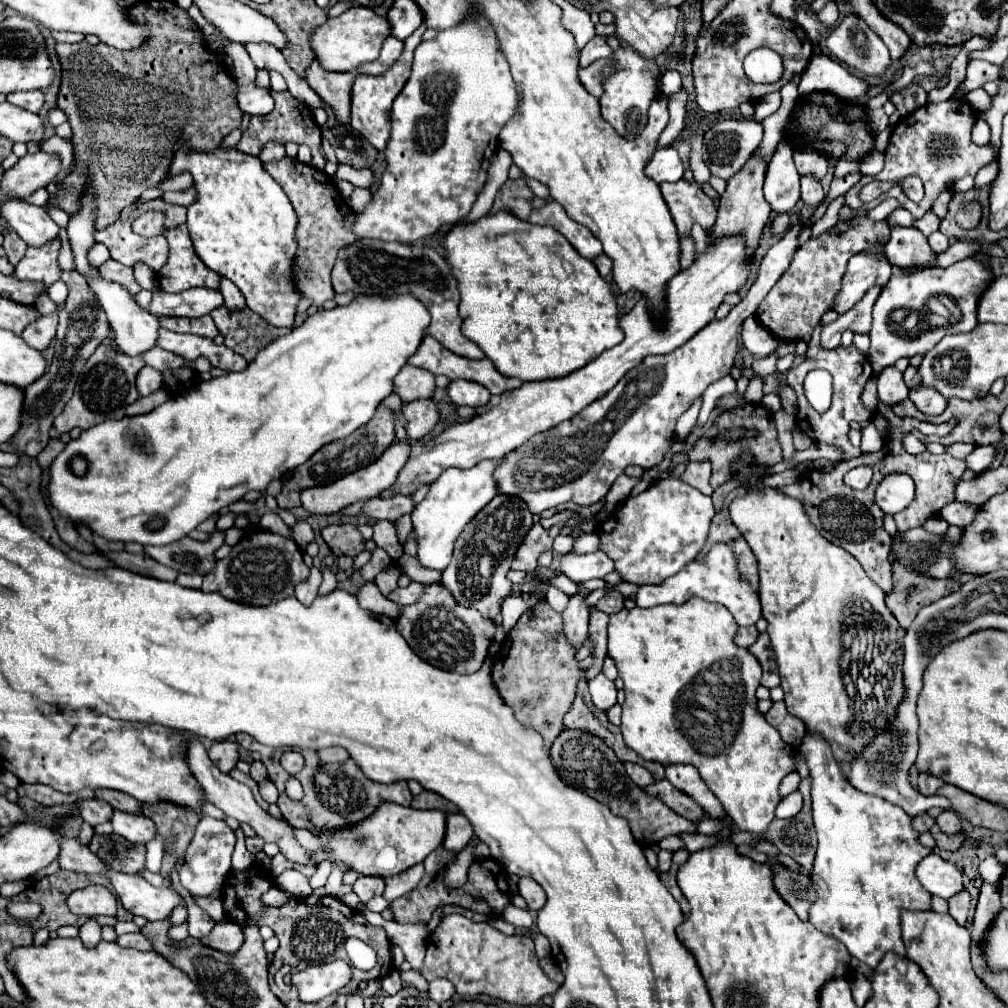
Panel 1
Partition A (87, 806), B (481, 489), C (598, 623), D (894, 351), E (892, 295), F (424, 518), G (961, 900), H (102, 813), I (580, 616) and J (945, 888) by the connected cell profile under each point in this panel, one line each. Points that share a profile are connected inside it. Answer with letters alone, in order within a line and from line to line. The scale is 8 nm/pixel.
A H
B F
C
D E
G
I
J

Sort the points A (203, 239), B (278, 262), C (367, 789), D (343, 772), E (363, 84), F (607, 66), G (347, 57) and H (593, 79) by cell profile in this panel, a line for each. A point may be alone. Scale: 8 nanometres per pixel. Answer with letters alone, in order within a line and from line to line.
A B
C D
E
F H
G

